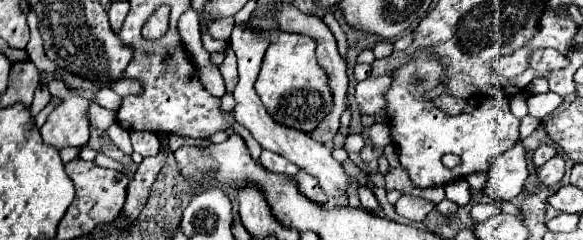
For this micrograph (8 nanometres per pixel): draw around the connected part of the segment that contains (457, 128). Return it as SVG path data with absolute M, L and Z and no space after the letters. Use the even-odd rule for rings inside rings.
M433 48L417 50L411 60L395 68L391 76L393 82L389 86L389 92L385 94L385 112L389 114L387 124L391 128L391 142L395 144L395 150L399 154L401 168L407 170L409 180L417 188L445 186L473 172L489 172L493 160L497 160L501 152L513 148L513 144L517 142L519 120L513 116L504 92L485 97L474 112L457 116L445 114L433 104L433 100L425 100L425 94L435 88L445 76L445 66L439 56L433 54ZM447 152L461 158L461 164L457 168L443 166L441 156Z

